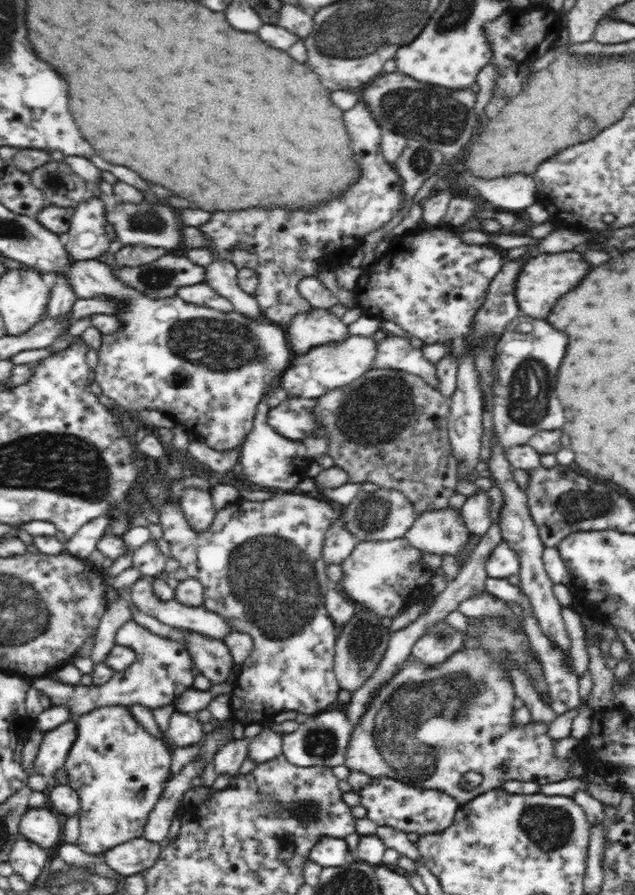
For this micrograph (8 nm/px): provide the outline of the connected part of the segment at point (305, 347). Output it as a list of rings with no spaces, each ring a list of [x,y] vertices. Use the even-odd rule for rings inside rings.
[[[311,306],[311,311],[300,311],[291,318],[287,331],[295,357],[306,354],[318,344],[342,341],[348,336],[347,325],[330,309]]]

